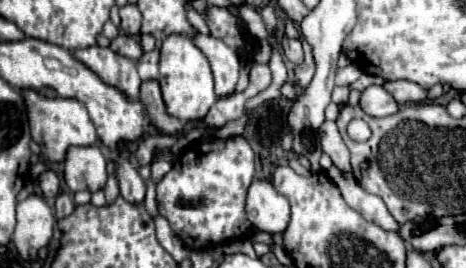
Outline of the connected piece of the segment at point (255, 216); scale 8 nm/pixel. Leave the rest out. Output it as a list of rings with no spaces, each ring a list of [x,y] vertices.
[[[254,180],[246,198],[248,220],[262,232],[284,234],[290,222],[288,200],[266,180]]]

